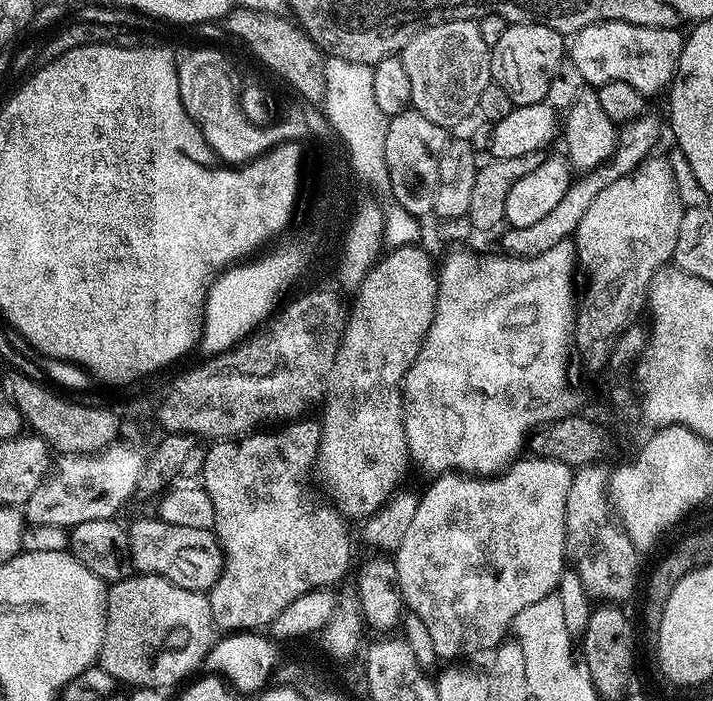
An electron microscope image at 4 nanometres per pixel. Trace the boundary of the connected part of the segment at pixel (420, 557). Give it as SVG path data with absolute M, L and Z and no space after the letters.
M520 458L507 470L491 478L473 478L467 474L440 474L436 480L423 493L418 496L418 510L414 510L414 518L410 527L406 530L406 538L398 546L394 553L396 569L398 570L398 582L400 593L404 599L408 612L418 614L430 630L430 638L434 638L434 650L437 657L444 662L459 661L459 656L472 656L475 652L487 653L495 649L496 645L505 639L505 632L510 623L516 619L516 615L526 606L532 606L546 596L553 595L560 584L560 575L566 571L566 557L564 554L564 514L566 508L566 490L570 490L573 469L567 464L557 460L545 460L543 458Z

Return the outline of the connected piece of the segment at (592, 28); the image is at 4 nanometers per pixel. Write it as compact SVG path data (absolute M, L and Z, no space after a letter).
M599 20L571 37L570 59L578 66L585 85L630 82L634 90L652 98L655 92L663 93L671 85L685 39L685 33L674 28L647 28L630 22Z

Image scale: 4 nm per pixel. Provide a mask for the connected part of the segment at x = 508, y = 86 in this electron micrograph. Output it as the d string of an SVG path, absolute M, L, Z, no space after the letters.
M508 24L490 51L495 84L510 94L513 105L530 106L547 101L550 78L554 78L558 62L566 59L566 40L562 33L545 24Z

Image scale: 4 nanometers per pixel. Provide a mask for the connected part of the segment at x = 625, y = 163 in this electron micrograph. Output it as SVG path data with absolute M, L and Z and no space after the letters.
M641 114L619 129L616 147L612 149L611 156L597 168L577 175L572 185L566 190L566 194L562 194L562 202L558 202L558 206L554 206L550 214L545 214L540 221L533 222L531 226L509 227L508 233L504 236L503 251L513 256L537 256L550 250L550 246L556 246L558 242L569 239L575 233L578 222L582 222L582 214L586 214L586 209L593 204L594 198L598 198L598 193L606 190L610 182L618 182L618 178L622 178L628 172L633 172L643 160L653 155L655 148L652 147L660 140L662 120L661 117L659 120L656 116L648 115Z

